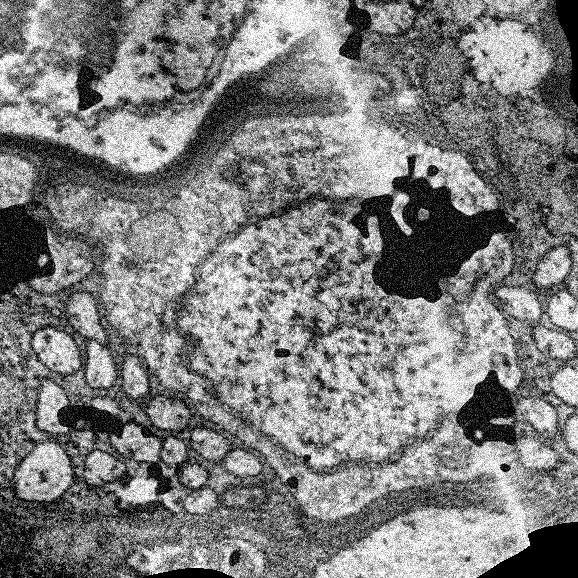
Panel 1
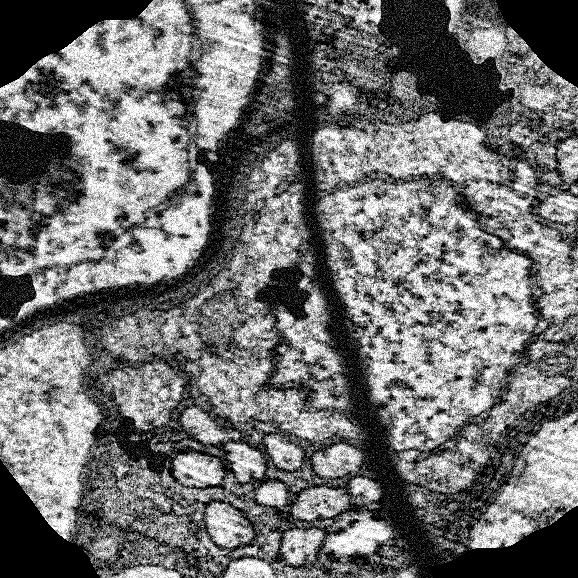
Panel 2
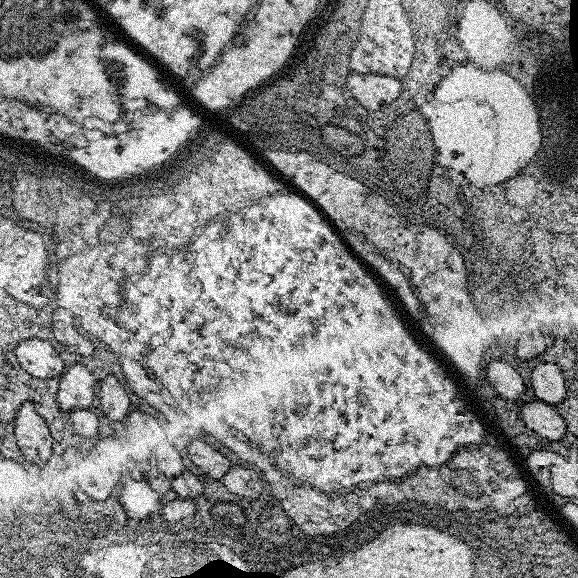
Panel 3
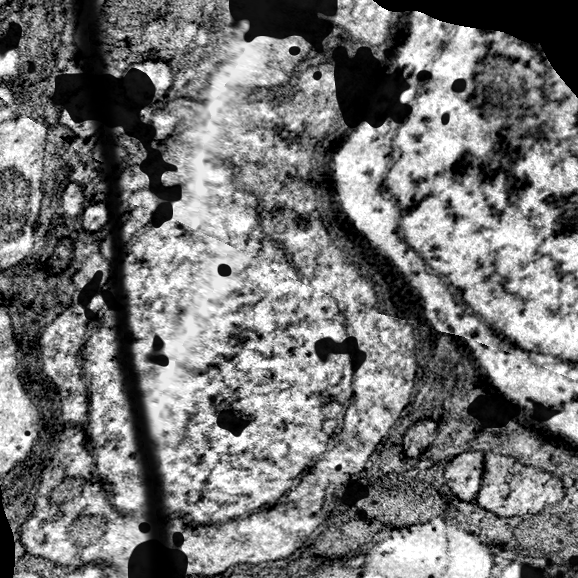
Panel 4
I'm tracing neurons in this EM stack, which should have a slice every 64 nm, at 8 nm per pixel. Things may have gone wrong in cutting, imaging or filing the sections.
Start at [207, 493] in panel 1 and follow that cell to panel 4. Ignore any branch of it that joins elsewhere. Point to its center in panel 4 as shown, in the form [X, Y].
[72, 197]

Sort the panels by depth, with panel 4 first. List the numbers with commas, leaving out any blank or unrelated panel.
4, 3, 2, 1

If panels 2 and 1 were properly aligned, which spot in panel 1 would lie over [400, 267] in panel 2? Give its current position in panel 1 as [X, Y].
[373, 297]

